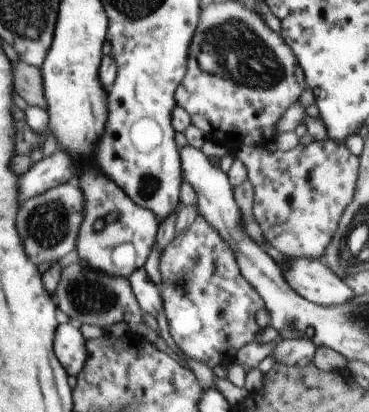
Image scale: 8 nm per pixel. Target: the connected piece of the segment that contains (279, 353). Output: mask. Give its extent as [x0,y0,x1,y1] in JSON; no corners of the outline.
[272,336,317,366]

